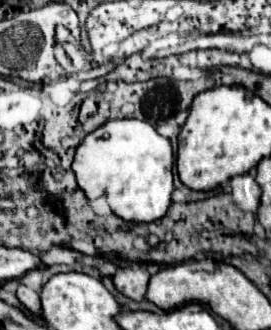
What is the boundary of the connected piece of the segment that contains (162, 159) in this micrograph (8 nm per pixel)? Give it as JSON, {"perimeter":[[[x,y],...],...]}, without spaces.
{"perimeter":[[[137,118],[109,120],[89,132],[77,148],[73,172],[89,200],[105,196],[111,212],[127,222],[155,222],[171,206],[173,148],[149,122]]]}

